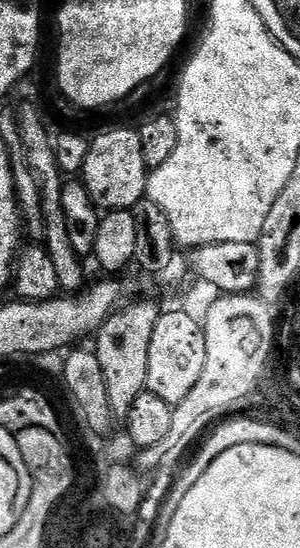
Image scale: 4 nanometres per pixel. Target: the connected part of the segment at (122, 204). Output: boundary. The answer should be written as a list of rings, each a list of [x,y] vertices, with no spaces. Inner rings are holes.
[[[111,128],[91,140],[89,158],[81,173],[81,182],[89,190],[89,198],[100,210],[131,210],[147,194],[149,169],[141,154],[141,138],[132,128]]]

